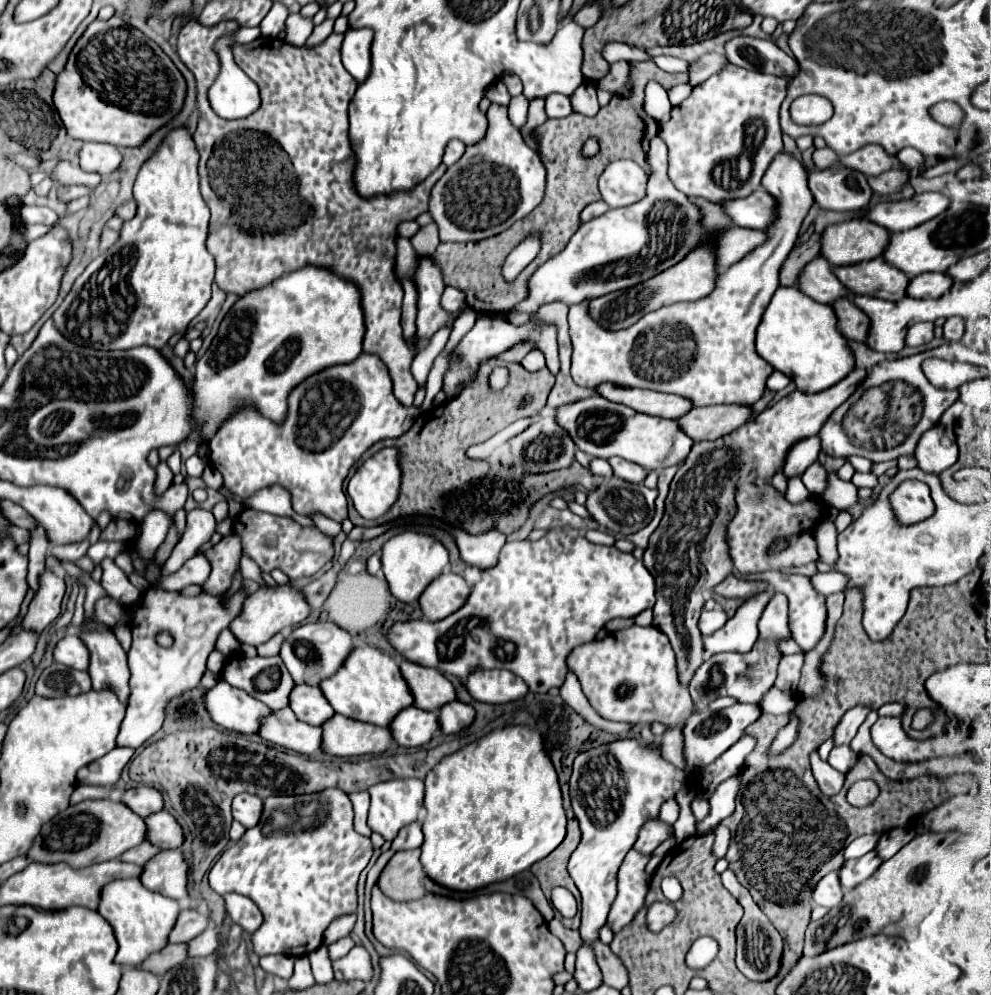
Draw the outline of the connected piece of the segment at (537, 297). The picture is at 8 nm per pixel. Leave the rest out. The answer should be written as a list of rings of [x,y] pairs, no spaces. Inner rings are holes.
[[[660,136],[650,140],[648,150],[648,186],[646,196],[626,208],[608,210],[590,222],[584,222],[570,238],[566,248],[546,260],[528,280],[528,296],[514,306],[516,312],[534,314],[540,306],[562,302],[566,306],[582,304],[584,300],[602,294],[636,286],[650,280],[654,274],[664,272],[684,260],[690,248],[698,248],[708,238],[702,228],[702,212],[668,180],[668,150]]]

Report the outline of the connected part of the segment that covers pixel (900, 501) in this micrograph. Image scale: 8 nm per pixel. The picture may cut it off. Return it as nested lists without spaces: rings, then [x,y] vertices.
[[[904,480],[892,494],[890,506],[896,520],[902,526],[922,522],[934,514],[934,502],[930,498],[930,488],[920,480]]]

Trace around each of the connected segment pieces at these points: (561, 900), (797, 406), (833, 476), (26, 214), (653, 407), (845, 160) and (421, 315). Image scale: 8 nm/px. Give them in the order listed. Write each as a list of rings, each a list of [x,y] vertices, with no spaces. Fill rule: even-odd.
[[[554,888],[552,890],[552,904],[554,908],[564,916],[564,918],[572,918],[578,912],[576,900],[574,896],[566,890],[566,888]]]
[[[856,368],[830,390],[822,390],[818,394],[802,394],[794,390],[738,430],[712,442],[694,444],[678,468],[666,498],[664,518],[644,550],[644,564],[656,580],[654,626],[660,628],[672,642],[682,684],[688,684],[696,668],[704,662],[702,634],[698,630],[704,590],[712,590],[734,570],[728,546],[724,544],[724,534],[726,524],[736,512],[736,482],[742,476],[770,480],[784,466],[786,452],[792,444],[802,438],[816,436],[822,430],[822,424],[830,418],[830,412],[854,394],[866,374],[866,370]]]
[[[828,472],[828,486],[826,486],[826,492],[822,492],[822,498],[832,508],[846,510],[852,504],[856,504],[856,500],[858,500],[856,492],[858,490],[856,490],[856,486],[852,482],[846,482],[846,480],[838,478],[836,472]]]
[[[20,204],[18,214],[26,224],[48,224],[48,226],[52,226],[58,222],[58,214],[50,208],[44,208],[44,206]]]
[[[602,382],[594,390],[610,402],[626,404],[628,408],[636,408],[636,412],[660,416],[660,418],[672,418],[674,420],[692,408],[692,404],[686,398],[680,398],[674,394],[660,394],[654,390],[622,388],[622,386],[616,386],[610,382]]]
[[[866,146],[866,148],[860,148],[848,156],[842,156],[838,158],[838,162],[846,168],[854,168],[854,170],[860,170],[862,174],[866,176],[874,176],[874,174],[880,174],[884,172],[884,168],[888,170],[890,166],[898,166],[898,168],[904,168],[898,158],[890,158],[886,156],[886,152],[880,148],[880,146]]]
[[[420,258],[414,280],[418,288],[418,336],[430,340],[452,318],[452,314],[440,306],[440,296],[444,292],[442,272],[430,258]]]

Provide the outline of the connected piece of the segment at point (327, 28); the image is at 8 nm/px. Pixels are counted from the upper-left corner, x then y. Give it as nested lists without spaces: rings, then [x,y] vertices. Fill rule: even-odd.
[[[326,18],[320,26],[314,26],[314,32],[312,32],[310,38],[306,40],[306,46],[308,46],[308,48],[314,48],[314,46],[318,46],[320,42],[324,42],[324,40],[332,34],[332,26],[334,26],[334,20],[330,20],[330,18]]]

